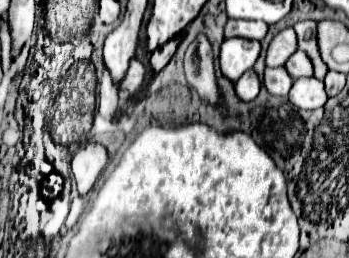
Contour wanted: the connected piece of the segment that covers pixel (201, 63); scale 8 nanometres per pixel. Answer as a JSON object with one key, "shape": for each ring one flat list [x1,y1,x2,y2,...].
{"shape":[[197,35,197,39,187,47,185,77,187,77,187,83,197,91,197,95,203,103,215,107,223,119,229,117,229,109,225,105,223,91,221,91,221,87,217,83,217,75,215,75,213,49,205,35]]}

